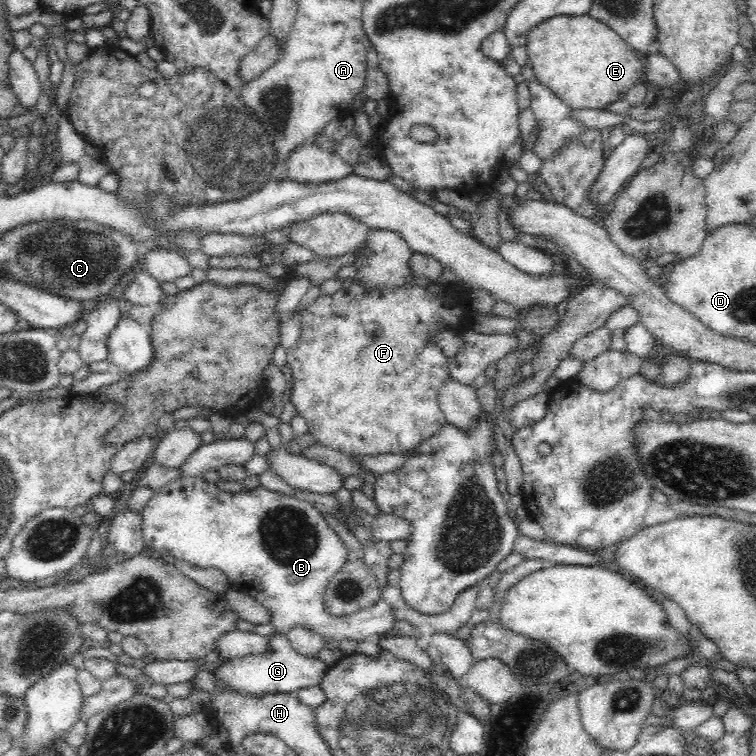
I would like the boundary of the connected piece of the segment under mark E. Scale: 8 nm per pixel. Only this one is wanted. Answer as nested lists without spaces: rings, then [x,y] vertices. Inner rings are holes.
[[[586,15],[552,16],[536,24],[527,34],[526,54],[536,81],[548,87],[566,106],[578,109],[604,109],[608,104],[625,99],[629,88],[643,81],[645,65],[636,52],[608,25]]]

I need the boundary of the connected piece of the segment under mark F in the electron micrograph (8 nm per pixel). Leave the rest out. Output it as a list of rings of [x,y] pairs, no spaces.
[[[354,282],[349,288],[344,288],[328,294],[320,295],[313,303],[306,306],[301,311],[301,331],[300,337],[293,347],[285,351],[287,366],[292,371],[292,387],[290,388],[289,400],[294,405],[297,415],[306,419],[308,432],[318,440],[318,444],[343,452],[351,457],[374,456],[384,453],[407,452],[417,447],[423,440],[436,434],[447,422],[446,415],[440,408],[438,402],[438,391],[450,380],[449,358],[438,347],[438,343],[432,338],[436,333],[453,332],[459,336],[464,330],[474,324],[475,314],[464,312],[466,315],[454,315],[454,300],[444,292],[438,294],[428,291],[428,287],[418,285],[404,286],[364,286],[359,282]]]

